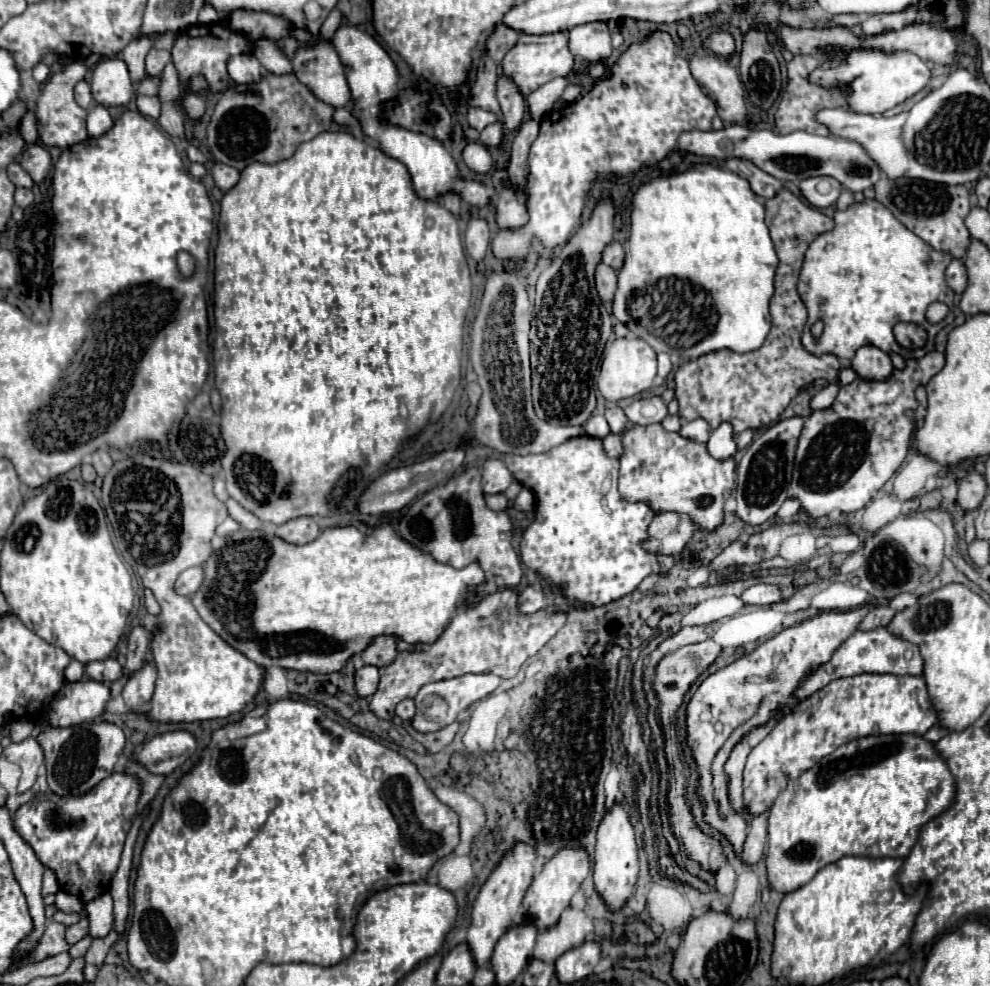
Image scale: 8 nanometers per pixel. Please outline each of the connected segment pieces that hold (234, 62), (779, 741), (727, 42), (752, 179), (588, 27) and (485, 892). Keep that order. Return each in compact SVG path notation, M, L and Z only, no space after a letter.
M238 54L228 62L228 74L236 84L250 84L262 78L262 66L254 54Z
M856 674L838 678L822 690L798 702L774 730L750 750L744 766L744 808L748 814L764 814L786 784L810 770L838 746L874 734L918 734L932 728L938 718L930 704L922 676Z
M718 30L718 32L708 34L702 46L704 46L708 52L712 52L714 56L720 56L720 58L730 58L730 56L736 52L734 38L732 38L732 34L726 32L726 30Z
M730 158L730 160L726 160L726 168L736 172L736 174L740 174L742 178L746 178L750 182L750 188L754 190L754 194L762 196L766 200L774 198L774 194L782 188L782 182L778 182L778 178L766 174L764 170L760 170L758 166L754 166L748 160L742 162L740 158Z
M588 22L568 30L570 34L570 52L582 56L588 62L602 62L610 58L610 30L606 22Z
M520 842L510 852L504 854L498 868L490 874L490 878L482 886L472 908L472 926L468 928L468 936L466 936L476 966L486 964L492 958L498 938L502 938L502 934L510 926L521 922L525 917L526 910L522 905L522 898L532 882L534 872L536 872L536 852Z

